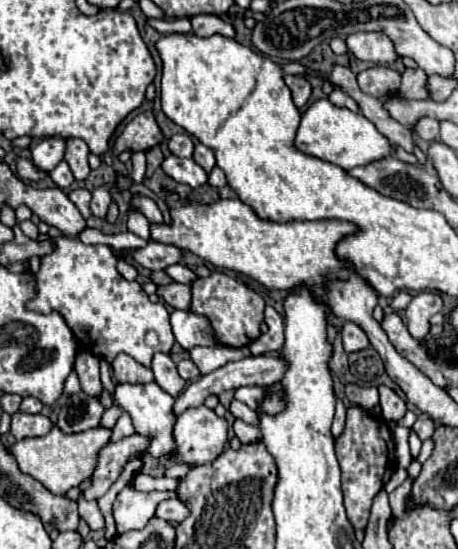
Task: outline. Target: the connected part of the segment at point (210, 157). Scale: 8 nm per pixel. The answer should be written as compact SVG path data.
M197 144L197 146L195 146L193 160L195 160L195 162L197 162L197 164L207 172L207 174L211 174L211 170L213 170L215 164L217 164L213 150L207 148L207 146L203 146L203 144Z

